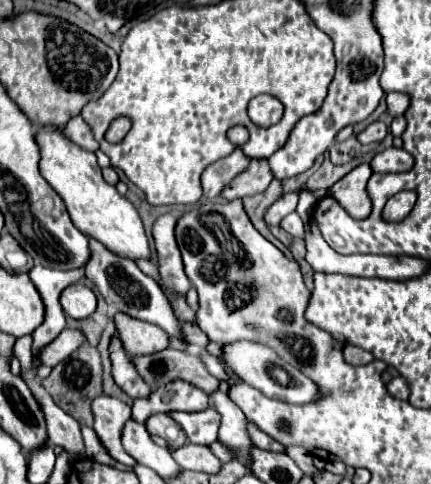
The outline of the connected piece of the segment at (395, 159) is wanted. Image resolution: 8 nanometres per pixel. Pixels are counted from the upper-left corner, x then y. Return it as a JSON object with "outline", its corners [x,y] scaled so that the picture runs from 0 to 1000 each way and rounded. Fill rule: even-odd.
{"outline":[[[914,302],[877,316],[863,329],[863,353],[868,357],[933,357],[947,353],[961,341],[961,329],[947,312]]]}

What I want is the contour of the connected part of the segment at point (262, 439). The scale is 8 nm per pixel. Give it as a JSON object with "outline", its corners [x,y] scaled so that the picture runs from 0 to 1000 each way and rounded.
{"outline":[[[575,874],[575,890],[585,895],[585,907],[589,907],[589,915],[594,915],[594,924],[603,924],[603,928],[622,928],[622,932],[645,932],[645,936],[664,936],[659,932],[659,924],[654,919],[645,919],[631,903],[622,903],[622,899],[613,899],[608,890],[599,890],[585,874]]]}

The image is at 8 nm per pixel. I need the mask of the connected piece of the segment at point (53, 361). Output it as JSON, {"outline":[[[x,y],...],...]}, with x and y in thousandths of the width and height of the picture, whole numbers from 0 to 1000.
{"outline":[[[148,680],[111,717],[102,717],[102,725],[93,729],[93,746],[97,754],[125,758],[153,738],[162,738],[195,709],[200,709],[200,692],[186,680]]]}

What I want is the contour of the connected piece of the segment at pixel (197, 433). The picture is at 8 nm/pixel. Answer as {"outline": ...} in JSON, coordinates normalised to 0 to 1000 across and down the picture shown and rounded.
{"outline":[[[492,841],[464,853],[418,853],[399,849],[394,862],[427,886],[436,907],[459,919],[492,919],[506,907],[506,882],[510,882],[510,857]]]}

